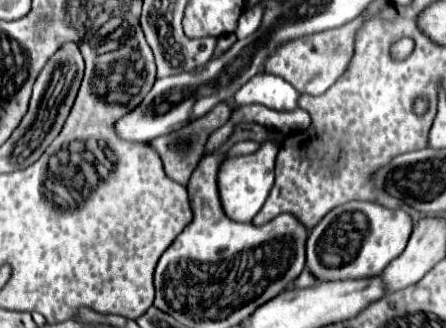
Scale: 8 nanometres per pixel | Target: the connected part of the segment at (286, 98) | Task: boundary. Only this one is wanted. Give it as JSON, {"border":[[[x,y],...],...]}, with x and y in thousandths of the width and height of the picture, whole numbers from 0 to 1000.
{"border":[[[576,223],[527,284],[527,320],[585,314],[621,338],[661,338],[675,284],[635,235],[608,223]]]}

